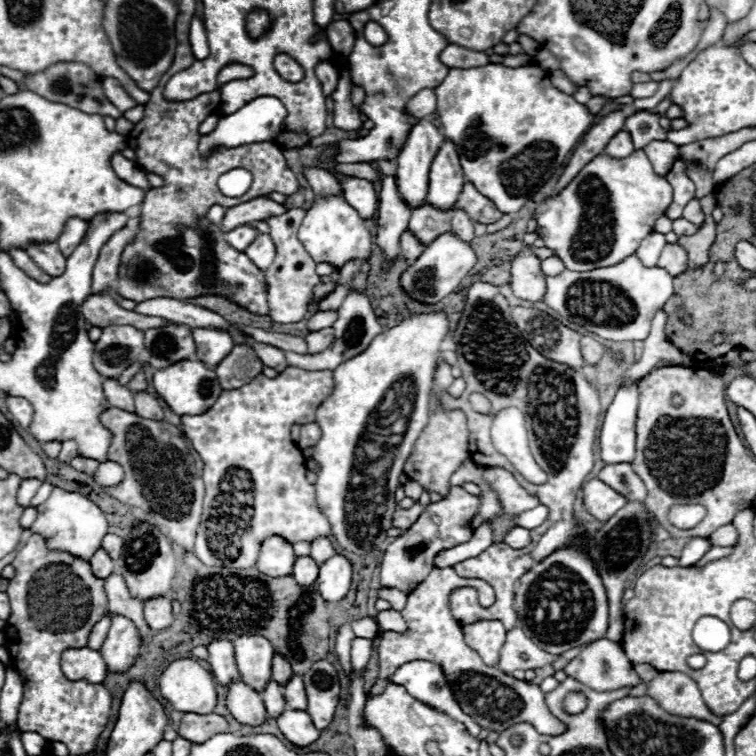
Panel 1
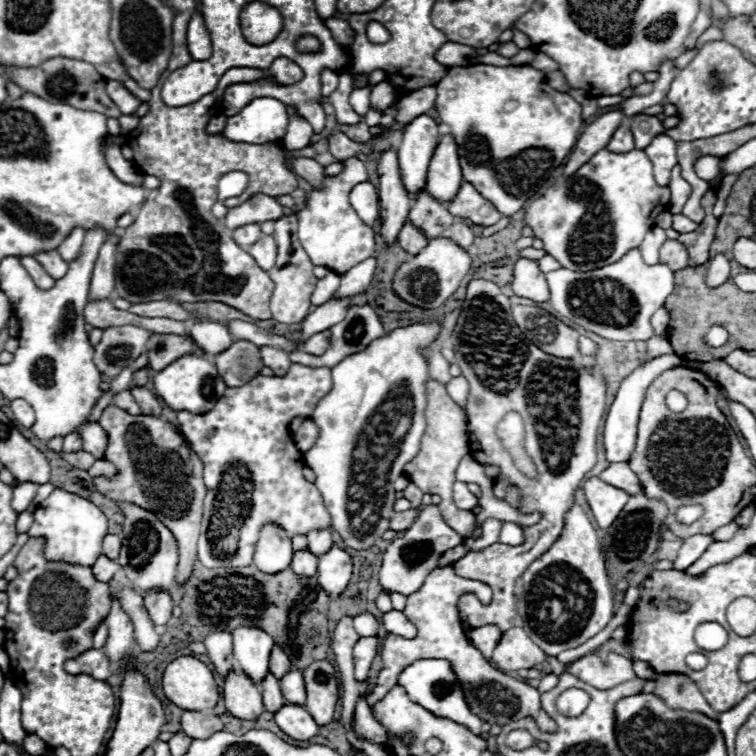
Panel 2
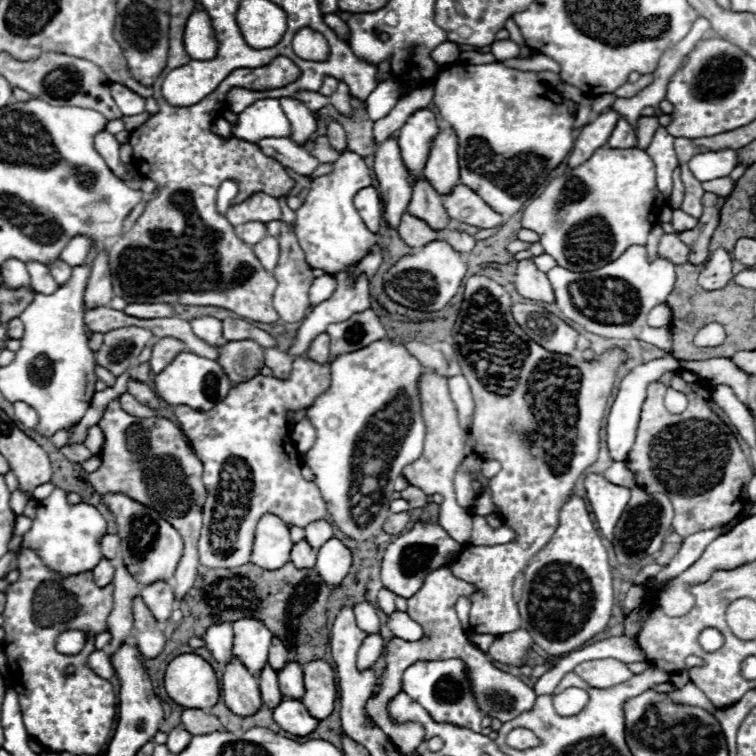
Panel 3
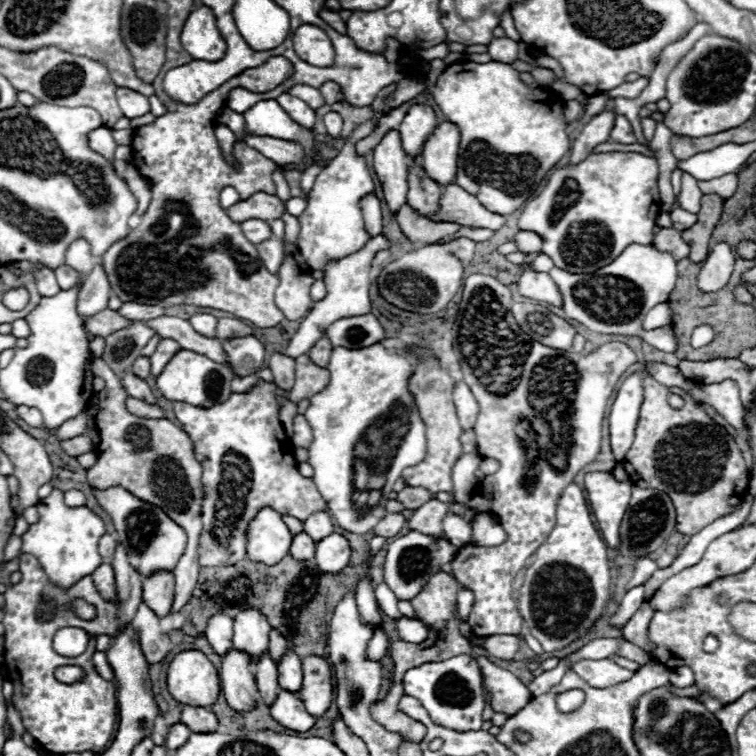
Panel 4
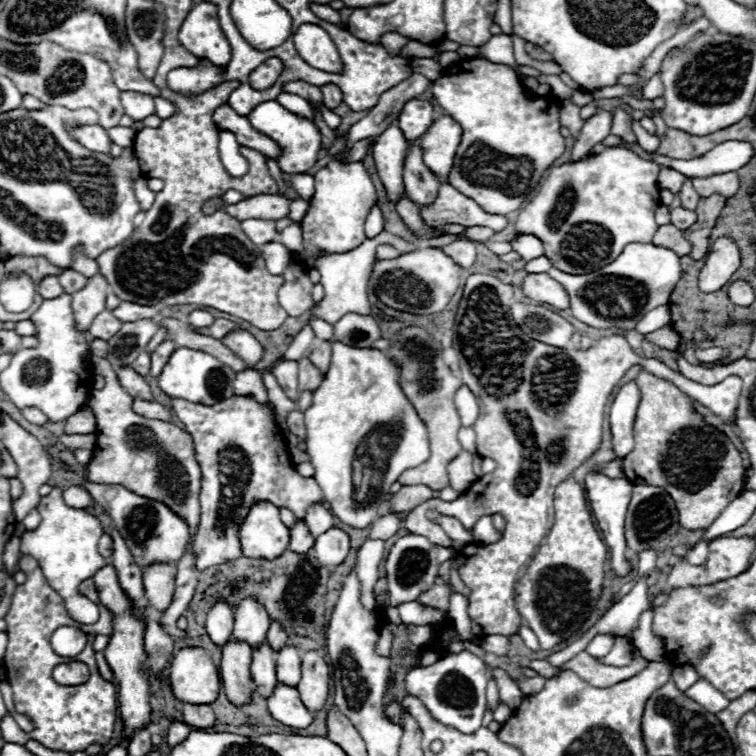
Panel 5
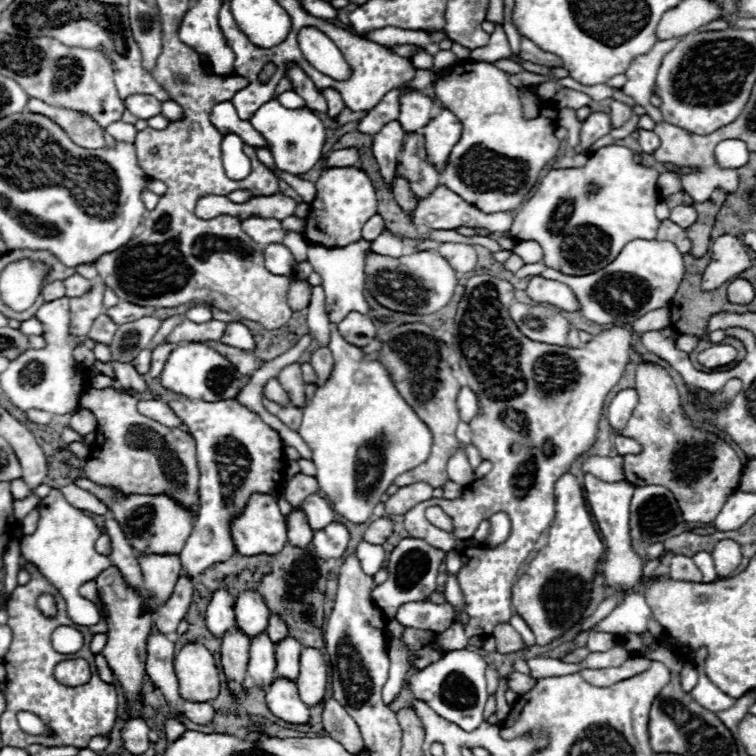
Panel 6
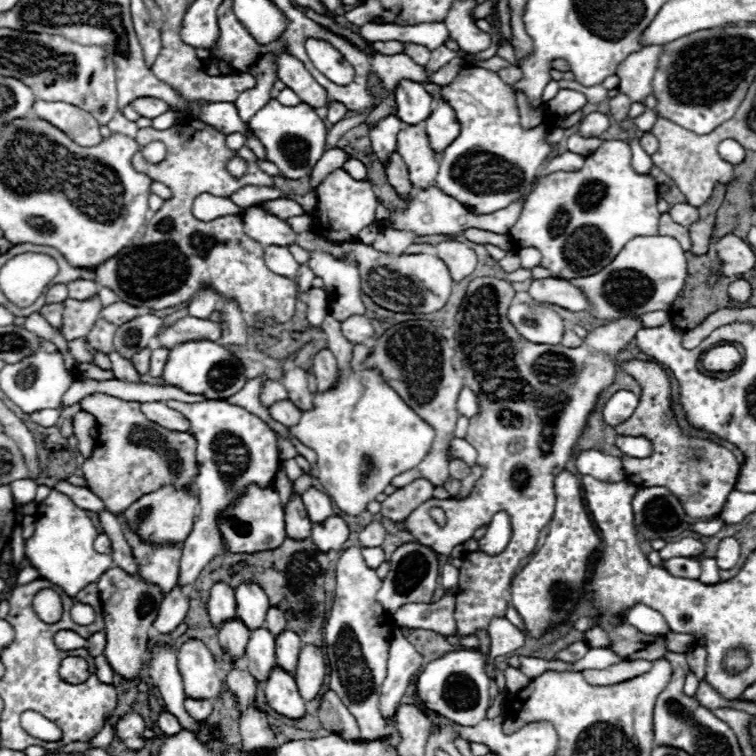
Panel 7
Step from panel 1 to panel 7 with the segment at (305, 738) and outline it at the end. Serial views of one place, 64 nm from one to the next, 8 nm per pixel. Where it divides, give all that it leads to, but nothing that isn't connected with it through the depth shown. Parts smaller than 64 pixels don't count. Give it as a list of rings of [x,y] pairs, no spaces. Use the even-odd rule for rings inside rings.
[[[274,666],[268,680],[264,682],[266,700],[278,714],[288,718],[300,718],[306,712],[306,704],[296,688],[294,676],[284,672],[280,666]]]

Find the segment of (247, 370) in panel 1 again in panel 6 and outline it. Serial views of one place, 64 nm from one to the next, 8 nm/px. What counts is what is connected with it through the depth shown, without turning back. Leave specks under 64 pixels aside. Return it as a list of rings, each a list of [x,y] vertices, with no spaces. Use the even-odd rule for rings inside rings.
[[[228,322],[220,342],[222,344],[230,344],[230,346],[240,348],[240,350],[254,350],[256,348],[250,330],[242,322]]]

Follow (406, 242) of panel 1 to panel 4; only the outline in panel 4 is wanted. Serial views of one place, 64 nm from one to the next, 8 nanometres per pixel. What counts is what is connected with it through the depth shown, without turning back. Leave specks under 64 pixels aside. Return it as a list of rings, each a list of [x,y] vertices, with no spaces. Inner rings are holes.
[[[404,204],[398,210],[398,224],[402,228],[402,232],[412,240],[412,242],[438,242],[444,236],[450,236],[454,232],[460,230],[458,224],[454,222],[440,222],[440,224],[432,224],[428,218],[424,218],[420,212],[416,212],[414,208],[410,208],[408,204]]]

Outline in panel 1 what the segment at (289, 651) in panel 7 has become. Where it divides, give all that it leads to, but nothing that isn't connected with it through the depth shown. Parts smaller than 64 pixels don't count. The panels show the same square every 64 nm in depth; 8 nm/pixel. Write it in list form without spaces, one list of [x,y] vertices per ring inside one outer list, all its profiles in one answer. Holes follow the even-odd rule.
[[[294,674],[290,678],[290,682],[284,686],[284,698],[286,698],[286,706],[288,708],[306,710],[306,690],[304,690],[302,676]]]

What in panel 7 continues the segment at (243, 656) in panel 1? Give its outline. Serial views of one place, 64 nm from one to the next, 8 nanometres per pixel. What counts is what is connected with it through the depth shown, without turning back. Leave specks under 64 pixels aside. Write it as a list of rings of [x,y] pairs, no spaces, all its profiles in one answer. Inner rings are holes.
[[[242,582],[236,588],[236,614],[246,622],[248,630],[254,630],[264,624],[266,610],[270,608],[270,600],[260,584]]]

